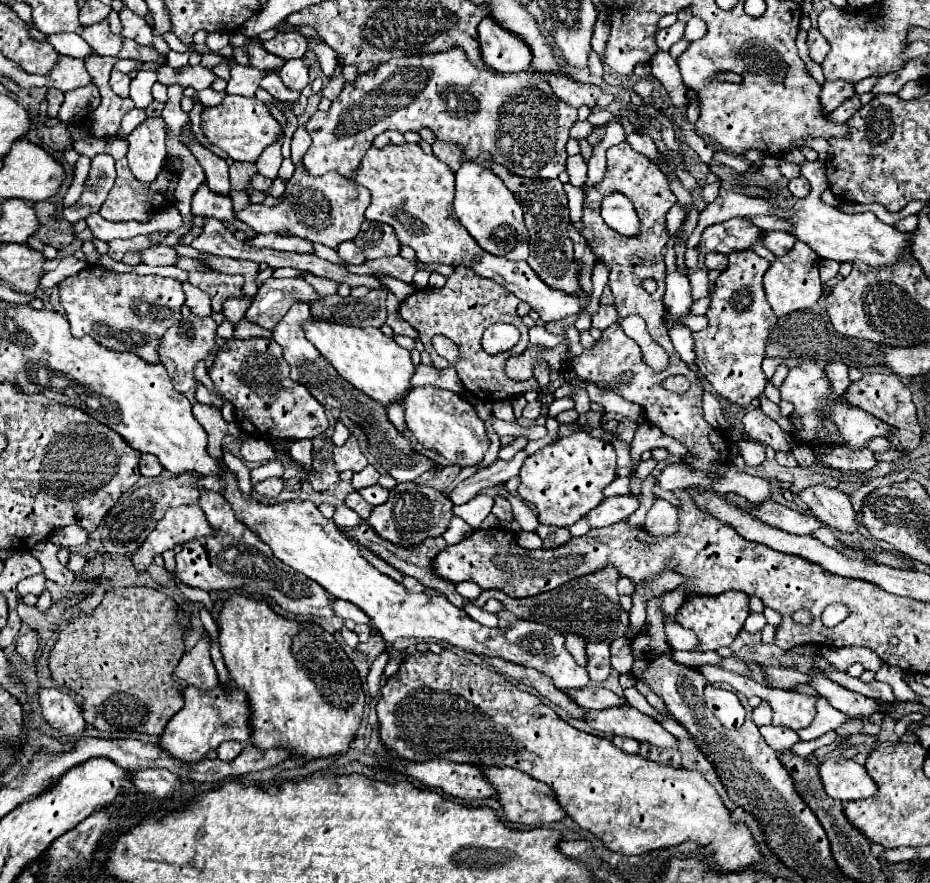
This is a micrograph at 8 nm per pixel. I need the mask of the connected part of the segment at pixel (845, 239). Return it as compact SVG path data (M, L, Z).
M806 161L804 165L800 165L800 171L810 181L810 193L804 199L782 197L752 183L742 185L740 191L746 197L760 197L760 199L776 203L770 209L770 215L790 223L792 229L788 233L794 235L798 241L806 243L814 253L818 253L820 259L832 259L836 263L852 263L858 259L858 261L864 261L866 265L894 265L900 259L902 249L910 247L910 233L900 233L894 227L884 225L874 213L848 215L844 211L838 211L836 207L822 203L820 195L826 185L822 161L814 161L814 163Z

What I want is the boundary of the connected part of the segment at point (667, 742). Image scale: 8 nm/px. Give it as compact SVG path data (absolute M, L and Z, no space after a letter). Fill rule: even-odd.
M618 705L610 709L588 711L584 721L602 733L612 733L620 737L634 737L636 741L646 741L662 749L676 747L676 737L670 735L660 723L640 713L636 707Z

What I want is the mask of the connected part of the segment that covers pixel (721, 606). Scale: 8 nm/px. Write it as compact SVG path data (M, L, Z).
M726 591L720 595L690 595L684 605L678 609L676 613L676 621L694 631L698 637L698 647L694 651L704 653L704 651L716 651L724 645L730 645L736 635L740 633L740 629L744 627L744 619L748 617L750 609L748 609L748 595L742 591Z

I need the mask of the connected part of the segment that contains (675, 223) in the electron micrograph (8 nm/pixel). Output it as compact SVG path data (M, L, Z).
M678 205L668 211L668 215L666 215L666 231L668 231L670 237L676 235L676 231L678 231L678 227L682 225L682 219L684 219L684 217L686 217L686 213L684 213L684 209L678 207Z

